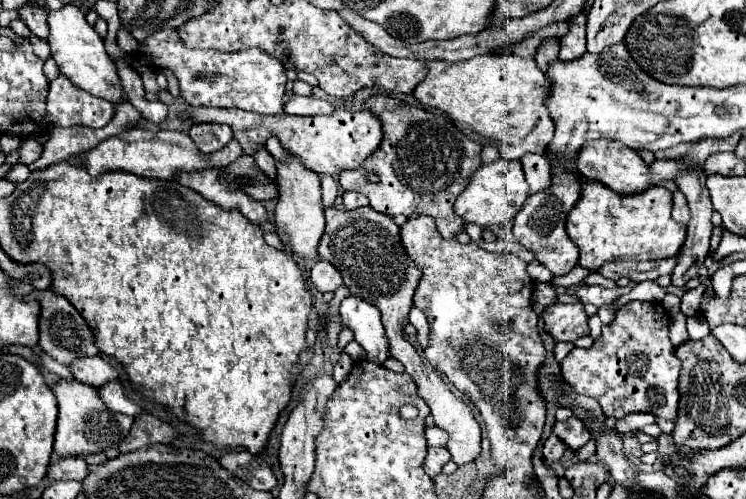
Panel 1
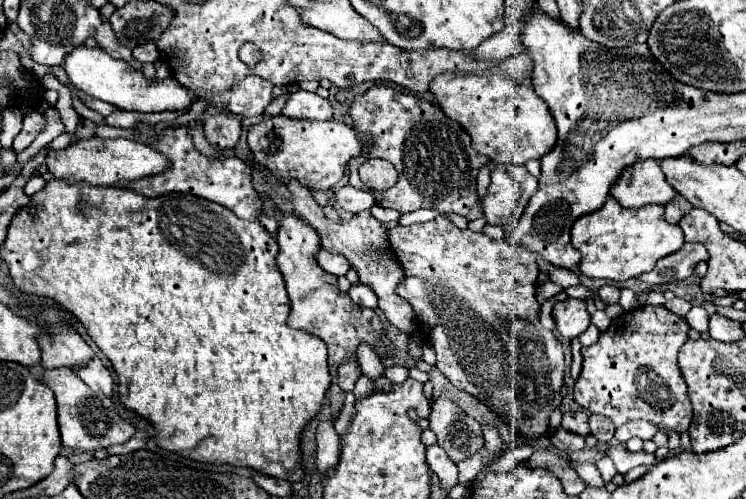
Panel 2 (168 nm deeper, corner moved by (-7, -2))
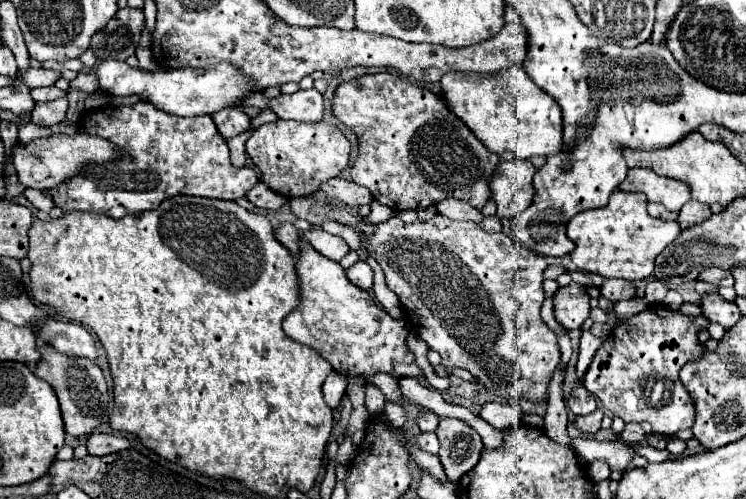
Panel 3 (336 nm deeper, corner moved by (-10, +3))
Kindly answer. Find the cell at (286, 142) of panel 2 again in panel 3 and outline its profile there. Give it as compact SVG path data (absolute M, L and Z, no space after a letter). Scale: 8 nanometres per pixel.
M278 119L274 123L260 125L246 141L246 151L254 165L262 171L264 183L284 197L308 197L320 189L320 185L348 165L352 143L332 123L298 123Z

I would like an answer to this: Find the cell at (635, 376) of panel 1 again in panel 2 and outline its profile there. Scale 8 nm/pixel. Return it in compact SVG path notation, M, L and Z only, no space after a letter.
M643 306L621 314L611 322L607 332L601 334L595 346L581 350L583 370L573 386L575 402L591 414L609 416L615 426L623 426L629 420L641 418L657 424L661 430L675 430L679 434L685 432L693 420L693 408L687 396L687 384L677 366L677 352L683 342L687 342L687 338L689 324L663 306Z

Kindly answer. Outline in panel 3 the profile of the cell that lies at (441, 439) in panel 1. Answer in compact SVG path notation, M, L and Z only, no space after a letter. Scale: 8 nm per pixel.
M422 411L418 417L418 425L422 431L436 431L438 425L438 415L432 411Z

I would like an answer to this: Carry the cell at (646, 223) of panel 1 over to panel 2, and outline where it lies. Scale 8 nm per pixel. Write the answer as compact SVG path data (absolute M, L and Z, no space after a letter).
M609 196L601 210L575 220L571 228L571 244L581 252L581 274L589 278L625 282L653 270L659 258L677 252L685 240L679 226L667 224L663 220L663 206L649 204L641 208L623 208L613 196Z

